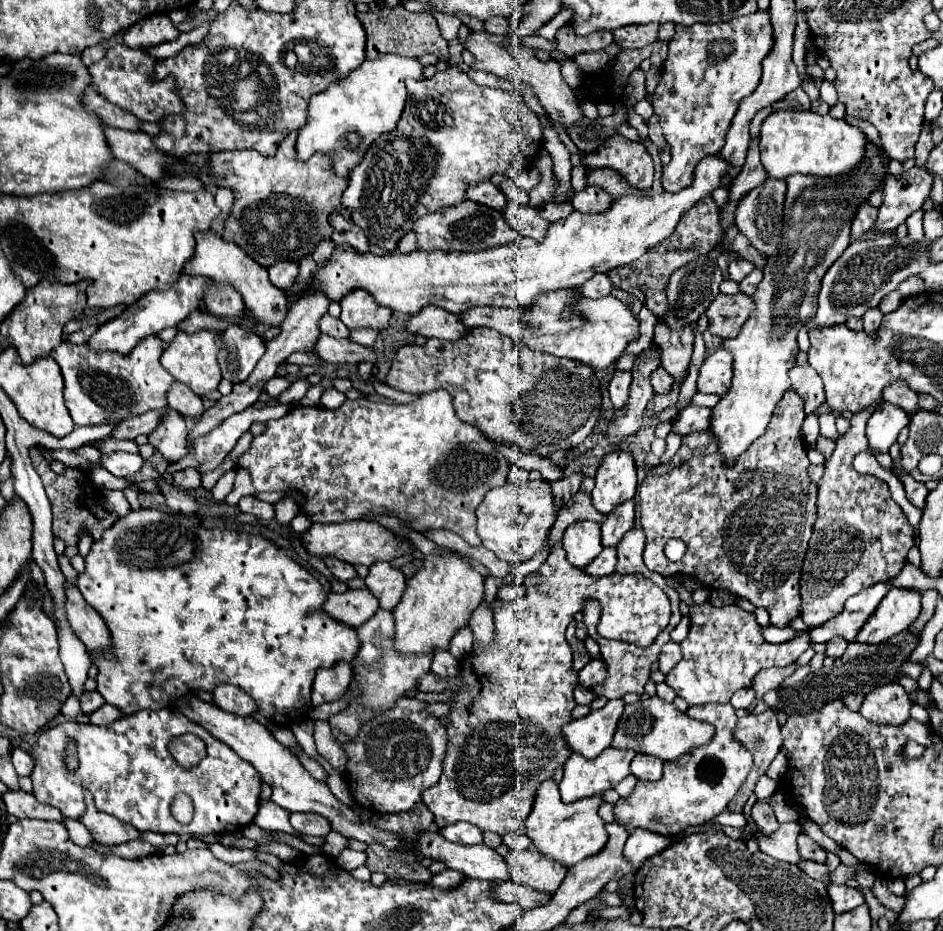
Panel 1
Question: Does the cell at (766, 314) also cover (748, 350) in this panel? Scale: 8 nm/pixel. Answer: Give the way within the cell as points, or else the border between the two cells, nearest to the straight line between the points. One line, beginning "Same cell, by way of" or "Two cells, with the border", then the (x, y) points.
Same cell, by way of (755, 334)

